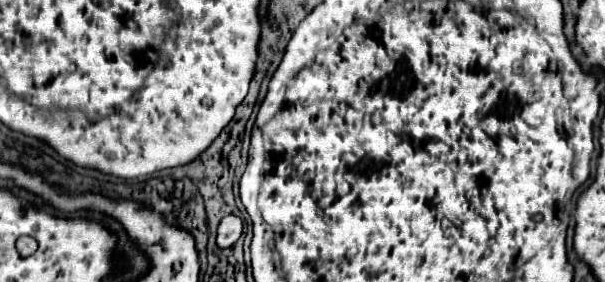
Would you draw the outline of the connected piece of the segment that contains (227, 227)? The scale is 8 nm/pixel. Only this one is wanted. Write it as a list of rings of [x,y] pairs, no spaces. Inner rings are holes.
[[[235,215],[223,217],[219,223],[219,229],[217,229],[217,245],[221,249],[231,247],[241,237],[241,231],[243,231],[243,221],[239,217],[235,217]]]

